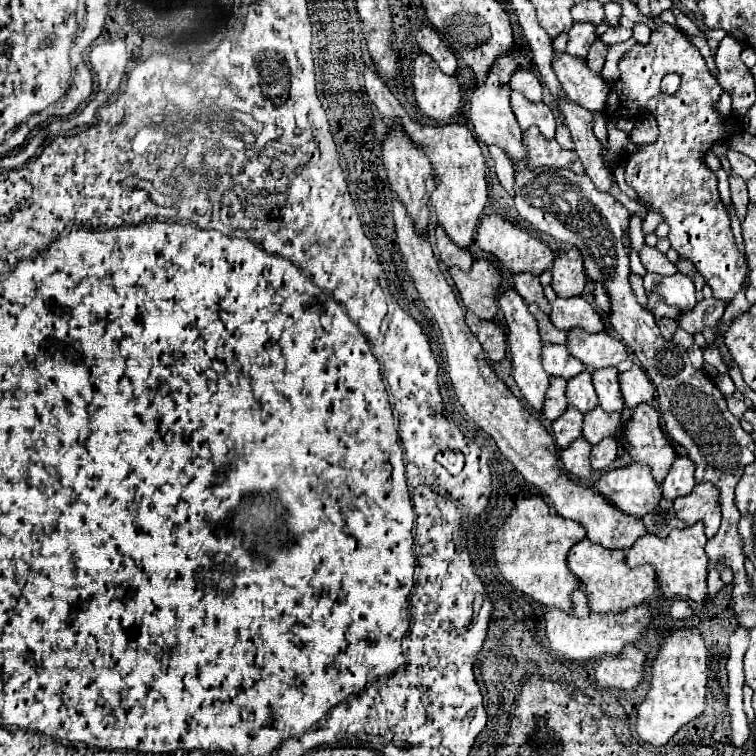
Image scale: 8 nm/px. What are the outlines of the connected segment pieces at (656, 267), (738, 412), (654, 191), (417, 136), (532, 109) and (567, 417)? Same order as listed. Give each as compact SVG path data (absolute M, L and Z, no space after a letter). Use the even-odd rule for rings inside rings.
M645 246L639 258L641 258L643 266L645 266L649 272L665 274L665 276L671 276L671 274L677 272L675 264L671 264L671 262L667 260L667 256L661 254L657 248L649 248L649 246Z
M727 397L727 406L729 408L729 411L738 419L741 419L748 409L754 410L754 407L748 407L745 405L743 401L737 400L734 397Z
M661 24L655 32L651 32L651 40L647 44L635 44L633 50L625 52L619 60L619 72L621 76L615 82L609 82L605 111L610 113L605 114L610 118L619 119L637 117L640 115L638 112L641 112L655 118L659 126L659 136L655 142L639 144L635 152L625 156L625 182L647 202L649 210L659 212L663 220L669 224L667 238L671 242L671 248L675 248L681 258L691 260L695 264L695 268L703 274L705 282L713 288L715 298L729 302L741 290L741 282L747 272L747 260L737 250L729 226L729 216L725 214L725 208L719 200L717 176L705 164L705 154L711 152L711 146L715 142L727 140L731 136L731 128L743 128L743 122L741 118L725 118L719 114L717 102L723 94L723 88L719 86L717 78L709 72L701 52L691 44L689 36L671 24ZM669 72L677 72L681 76L681 86L673 96L663 94L659 88L661 78Z
M365 68L365 90L373 104L377 106L379 114L387 118L389 122L395 122L399 118L403 132L411 138L411 142L423 150L433 166L433 176L437 182L435 192L431 194L431 204L435 208L439 224L445 228L447 236L467 248L473 242L475 226L477 226L480 217L487 202L487 182L485 182L485 158L481 154L481 146L477 144L473 132L463 126L463 124L447 124L447 126L423 126L415 122L399 104L399 100L393 96L393 92L387 88L381 78Z
M511 92L511 108L519 120L521 130L529 130L531 126L537 126L545 140L555 138L557 120L553 110L545 102L529 102L523 94Z
M569 406L567 412L553 422L553 436L561 448L581 438L583 436L583 414L575 410L573 406Z

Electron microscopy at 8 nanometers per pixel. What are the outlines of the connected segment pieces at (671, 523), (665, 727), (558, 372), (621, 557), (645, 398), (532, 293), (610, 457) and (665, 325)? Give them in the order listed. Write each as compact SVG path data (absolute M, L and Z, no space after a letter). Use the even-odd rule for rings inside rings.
M663 500L659 502L657 510L653 510L651 514L643 516L643 522L647 526L649 534L657 534L657 536L667 536L673 528L683 528L685 524L675 516L673 510L673 502L671 500Z
M675 630L661 644L653 664L651 690L637 712L637 732L643 742L655 746L667 744L669 738L687 722L697 718L705 706L707 684L707 648L697 630Z
M553 344L543 346L543 368L551 376L561 376L565 380L587 370L585 364L581 364L577 358L569 354L567 346L553 346Z
M583 538L577 542L567 556L571 572L575 572L581 582L585 584L589 592L589 602L593 610L597 612L609 612L609 610L619 610L625 612L627 608L635 608L643 604L649 596L659 592L657 584L657 574L651 564L643 564L637 568L629 568L625 562L625 552L623 550L607 550L589 538Z
M637 364L631 370L621 372L619 382L621 382L621 392L627 408L637 408L639 404L651 402L655 396L655 388L647 378L647 372Z
M525 272L515 274L513 276L513 286L523 296L523 300L527 304L537 304L545 314L551 314L551 304L543 294L543 286L541 286L537 276L531 276L531 274L525 274Z
M615 438L601 440L597 446L593 446L593 454L591 454L593 468L605 470L607 466L611 466L617 460L617 452L619 452L619 444Z
M657 318L656 320L662 336L666 340L671 340L673 332L677 328L676 322L673 319L669 318Z

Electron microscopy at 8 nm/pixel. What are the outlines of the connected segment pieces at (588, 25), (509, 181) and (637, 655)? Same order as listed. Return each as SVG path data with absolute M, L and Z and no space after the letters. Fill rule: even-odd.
M573 22L573 28L569 30L567 52L577 58L585 58L595 38L597 38L597 28L593 26L593 22Z
M497 146L488 147L489 153L494 159L495 170L501 185L507 190L511 197L514 197L514 169L505 153Z
M629 646L625 654L619 654L619 658L597 660L595 678L603 688L633 690L643 680L645 662L647 662L647 656L639 648Z

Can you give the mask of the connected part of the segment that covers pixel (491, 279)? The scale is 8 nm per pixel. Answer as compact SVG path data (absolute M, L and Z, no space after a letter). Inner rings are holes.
M481 258L473 262L469 272L461 272L459 268L451 268L449 272L465 308L479 318L493 320L499 310L497 292L503 280L501 270L491 260Z

